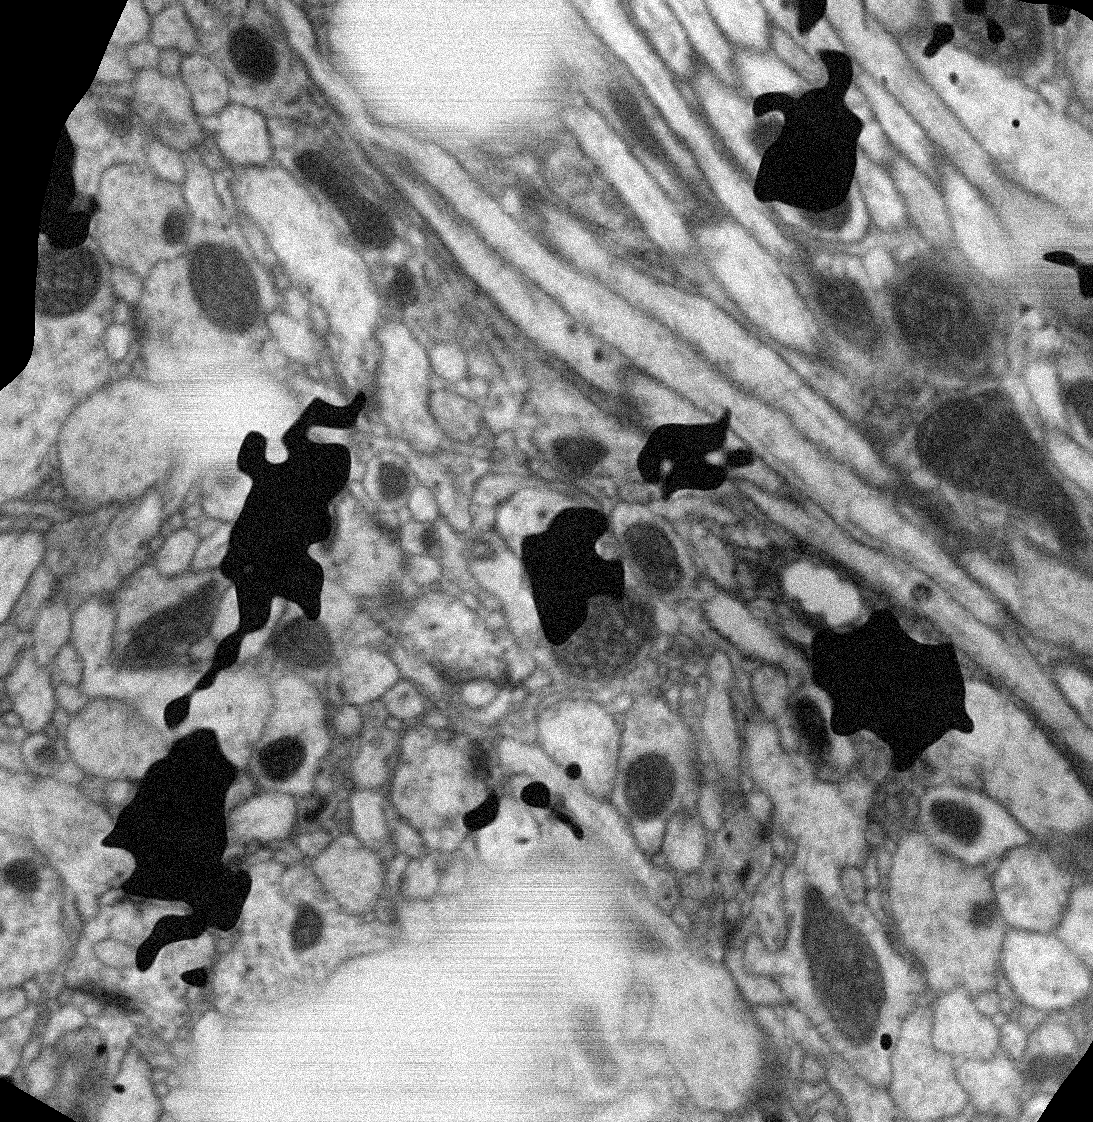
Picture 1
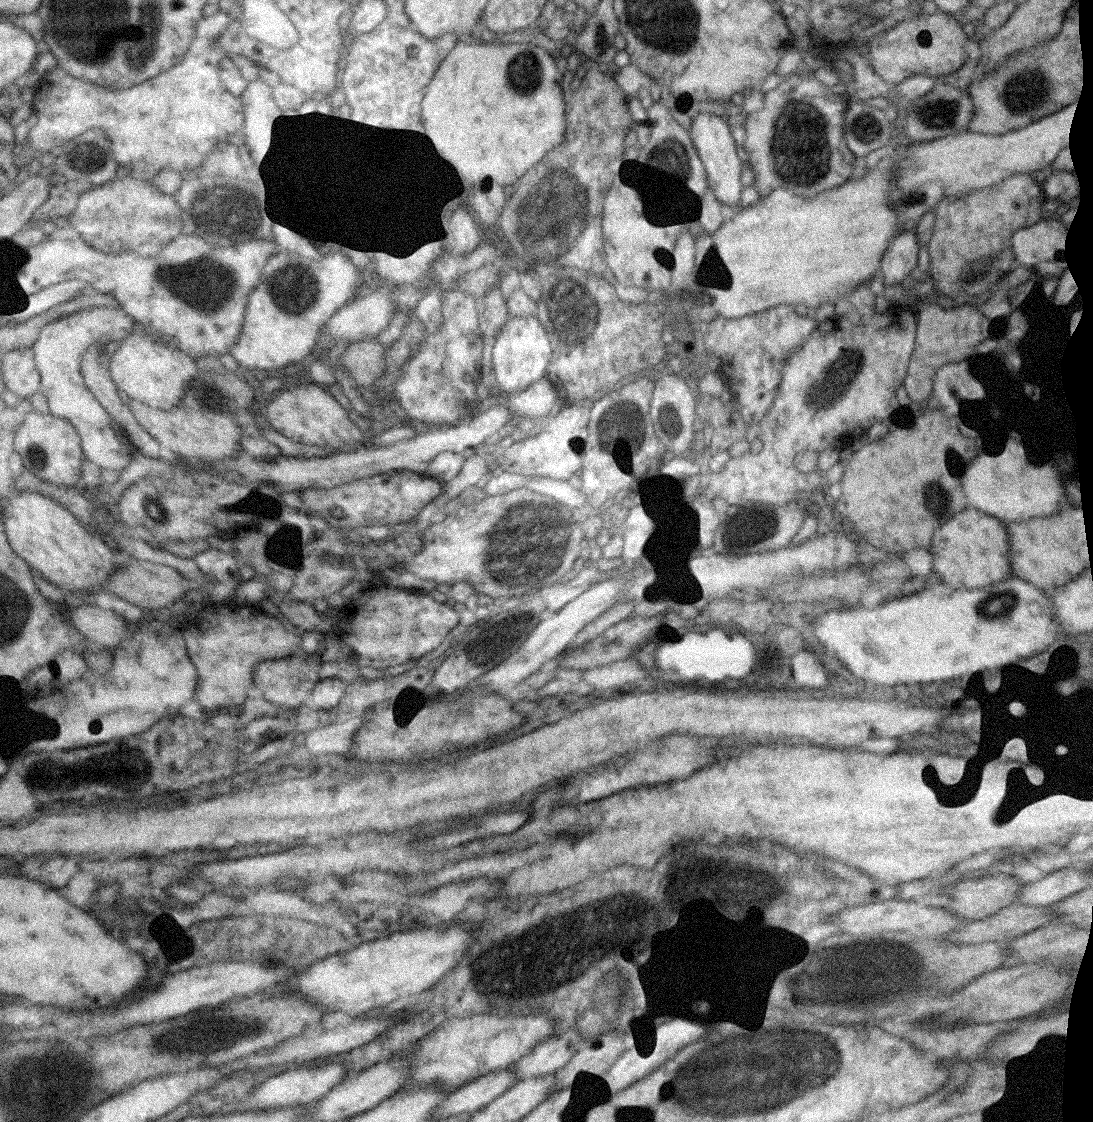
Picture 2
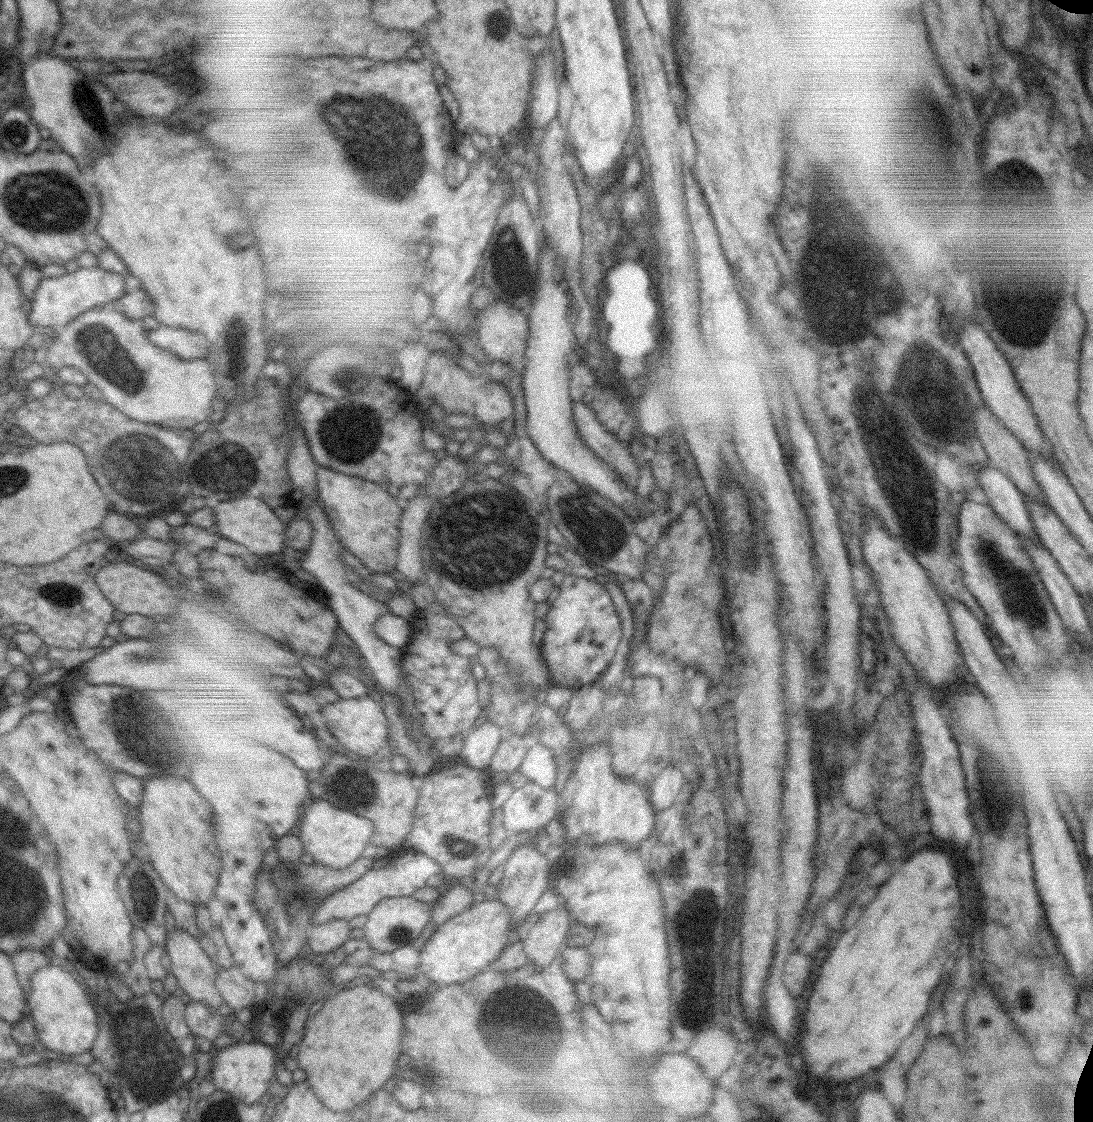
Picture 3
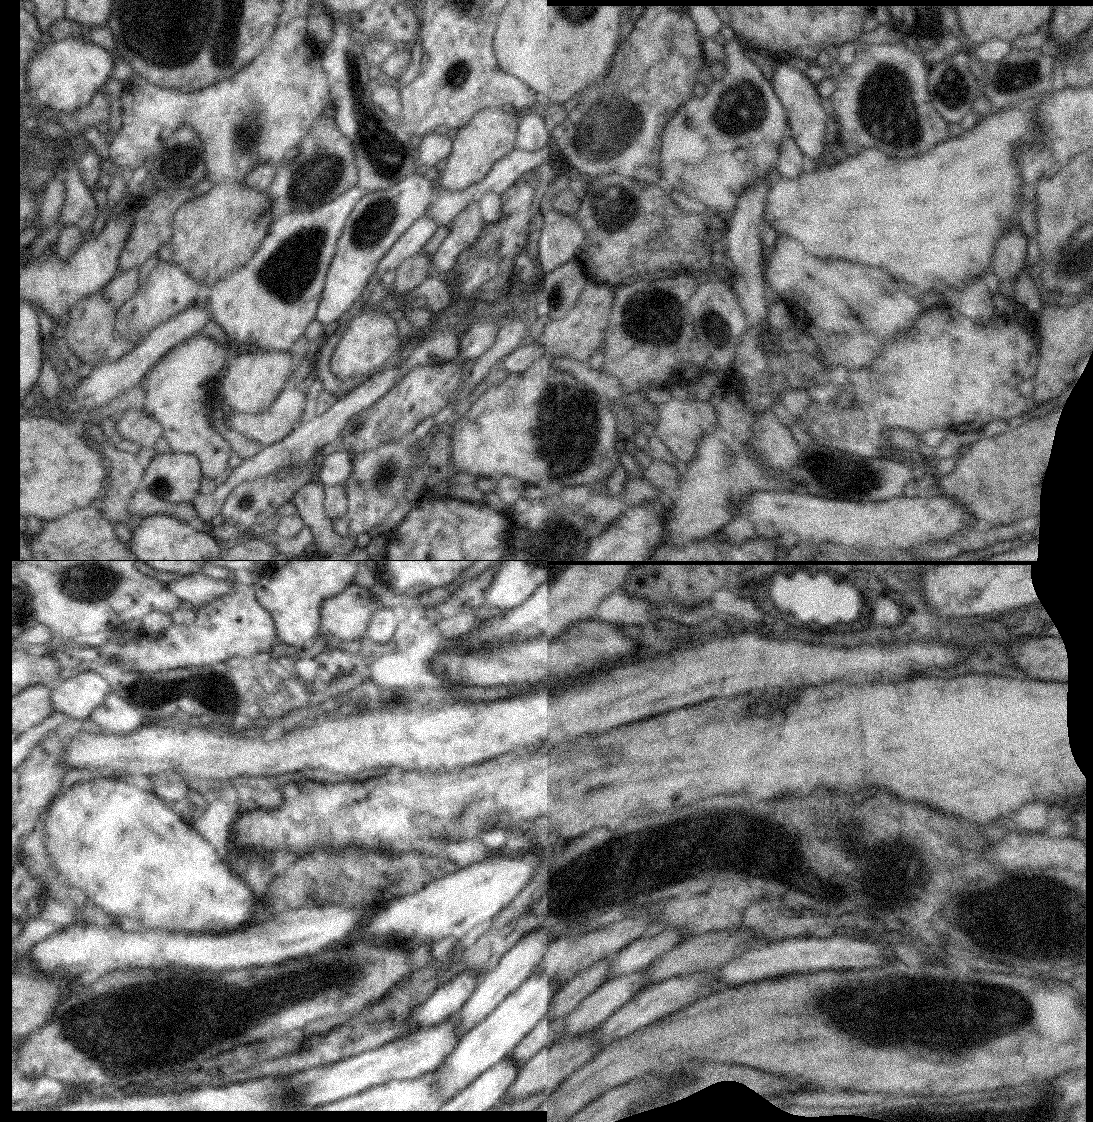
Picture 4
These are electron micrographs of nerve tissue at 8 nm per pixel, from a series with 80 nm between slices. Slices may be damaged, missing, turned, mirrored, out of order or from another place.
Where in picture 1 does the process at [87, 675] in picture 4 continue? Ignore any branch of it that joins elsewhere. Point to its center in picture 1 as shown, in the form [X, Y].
[244, 136]

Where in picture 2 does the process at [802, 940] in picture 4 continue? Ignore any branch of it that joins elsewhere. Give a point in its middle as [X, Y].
[665, 1042]

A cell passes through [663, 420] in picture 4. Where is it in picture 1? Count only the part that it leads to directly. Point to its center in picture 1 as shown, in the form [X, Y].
[720, 728]

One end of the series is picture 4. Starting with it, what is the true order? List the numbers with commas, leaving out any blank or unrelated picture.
4, 2, 3, 1

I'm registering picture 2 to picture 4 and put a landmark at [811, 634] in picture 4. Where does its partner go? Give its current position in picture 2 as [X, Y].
[718, 690]

